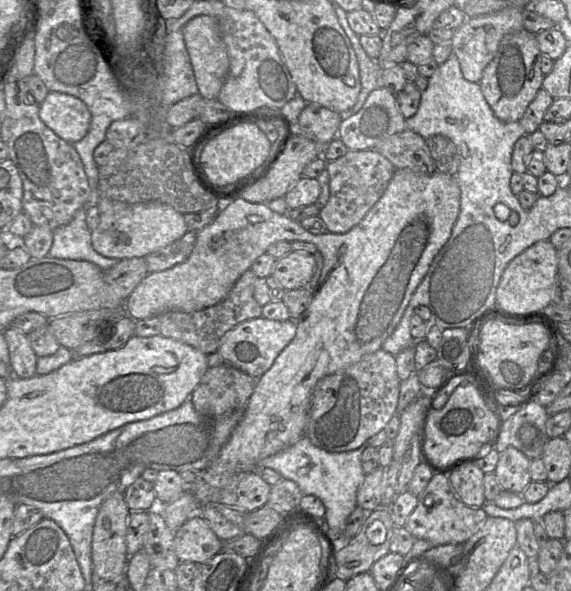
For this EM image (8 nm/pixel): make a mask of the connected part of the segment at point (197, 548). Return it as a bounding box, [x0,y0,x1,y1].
[174,514,223,564]

